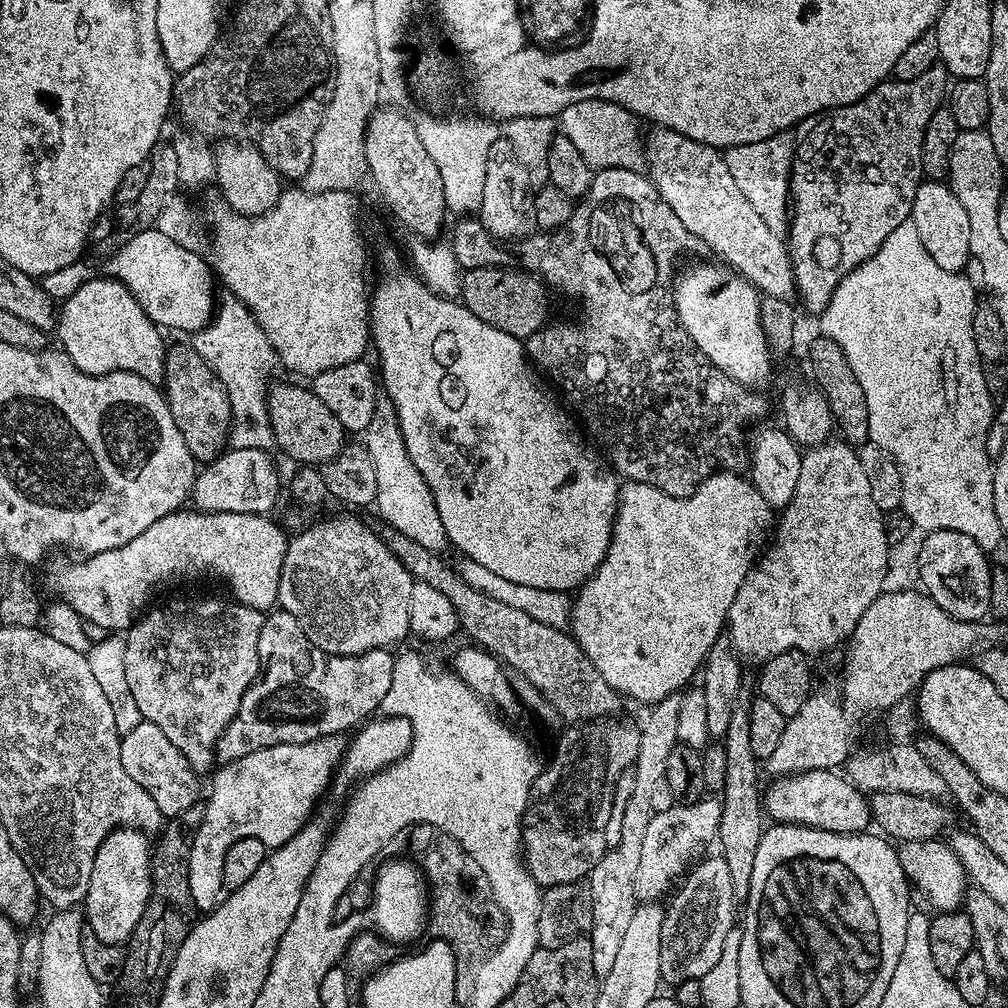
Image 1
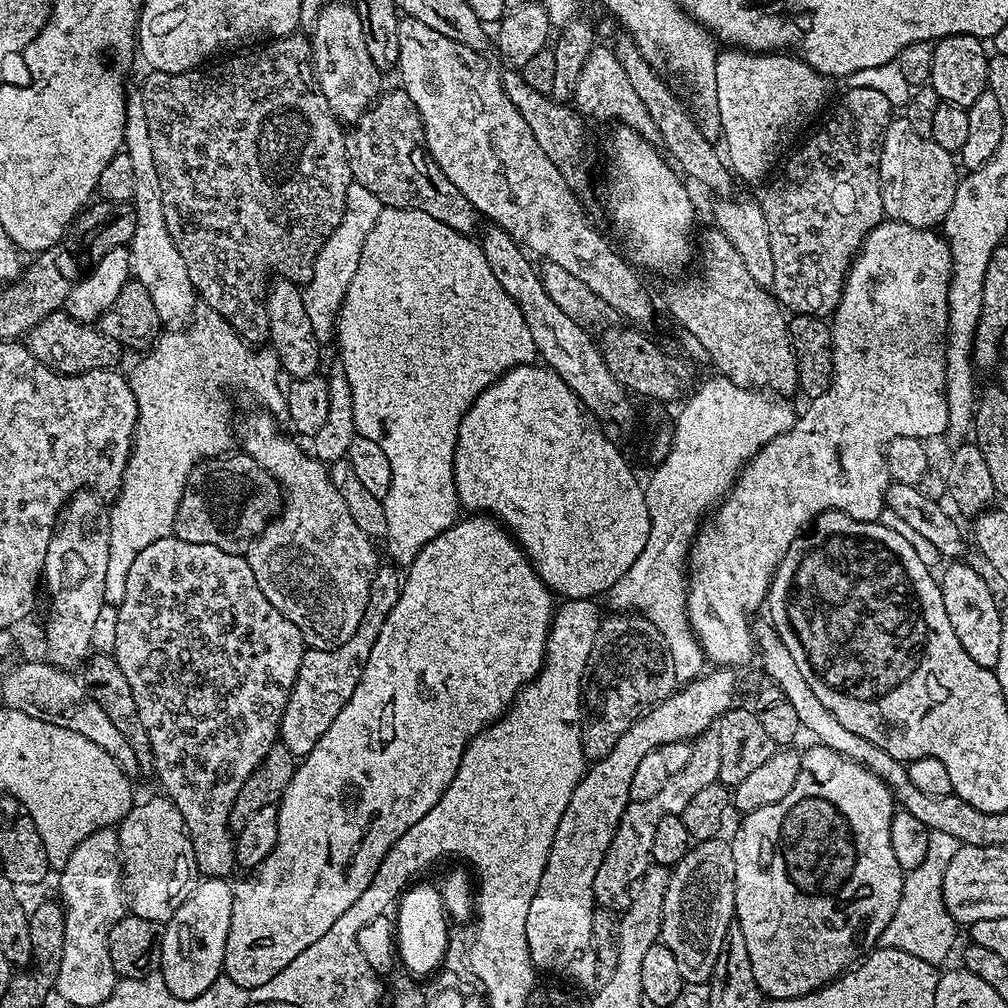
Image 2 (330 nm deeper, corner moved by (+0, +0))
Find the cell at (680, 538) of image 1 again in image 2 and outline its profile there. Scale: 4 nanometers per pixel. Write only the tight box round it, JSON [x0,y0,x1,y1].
[686,219,952,670]

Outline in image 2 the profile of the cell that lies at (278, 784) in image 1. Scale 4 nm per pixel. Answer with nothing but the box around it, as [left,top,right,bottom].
[158,876,234,998]

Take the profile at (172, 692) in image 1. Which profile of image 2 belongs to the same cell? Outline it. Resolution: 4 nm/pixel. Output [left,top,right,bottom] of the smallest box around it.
[114,535,306,877]

